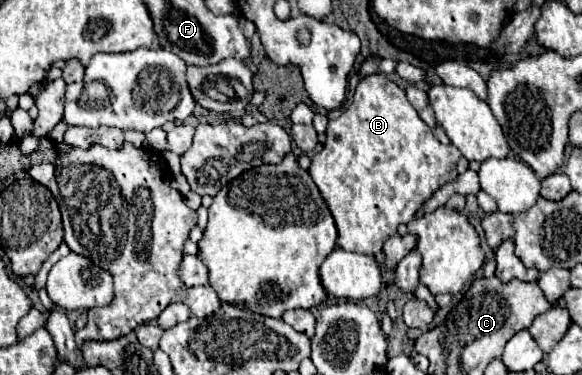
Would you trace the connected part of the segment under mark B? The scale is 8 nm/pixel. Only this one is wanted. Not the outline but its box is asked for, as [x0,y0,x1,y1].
[309,74,459,254]

